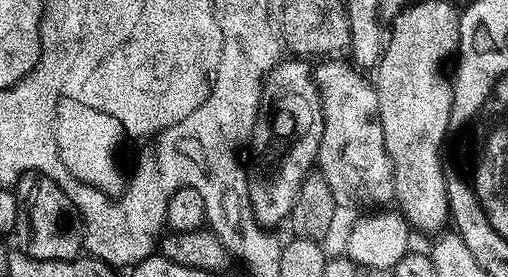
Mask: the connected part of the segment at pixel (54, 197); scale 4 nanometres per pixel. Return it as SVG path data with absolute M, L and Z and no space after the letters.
M20 176L17 185L20 213L31 223L31 241L25 245L28 256L35 260L74 260L84 251L83 219L73 206L69 194L44 176Z

